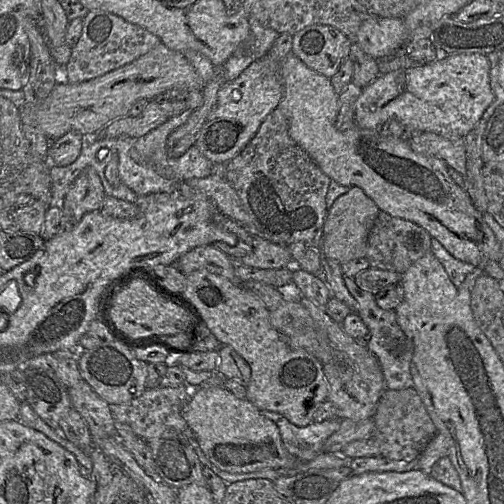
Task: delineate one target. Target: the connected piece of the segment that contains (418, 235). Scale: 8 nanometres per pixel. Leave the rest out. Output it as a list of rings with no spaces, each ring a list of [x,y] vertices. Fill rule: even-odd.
[[[380,211],[368,237],[366,258],[371,268],[403,274],[414,262],[431,252],[431,244],[432,237],[424,228]]]

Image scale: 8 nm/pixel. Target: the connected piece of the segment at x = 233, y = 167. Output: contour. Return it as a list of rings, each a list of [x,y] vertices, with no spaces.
[[[280,107],[275,108],[266,116],[250,142],[225,164],[225,179],[236,190],[251,217],[252,229],[248,231],[253,236],[259,236],[283,246],[304,243],[321,249],[323,227],[328,212],[326,195],[331,179],[290,137],[288,120]]]

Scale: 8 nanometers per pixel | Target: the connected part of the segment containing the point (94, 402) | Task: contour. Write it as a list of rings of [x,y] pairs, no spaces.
[[[80,379],[68,388],[68,394],[71,407],[83,417],[95,438],[115,437],[116,429],[111,405],[103,400],[86,381]]]

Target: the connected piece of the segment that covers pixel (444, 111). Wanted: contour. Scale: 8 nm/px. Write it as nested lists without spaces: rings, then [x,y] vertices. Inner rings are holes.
[[[440,55],[426,65],[379,75],[356,100],[354,122],[360,128],[376,130],[395,119],[410,133],[431,132],[457,140],[476,127],[493,100],[491,62],[486,55]]]

